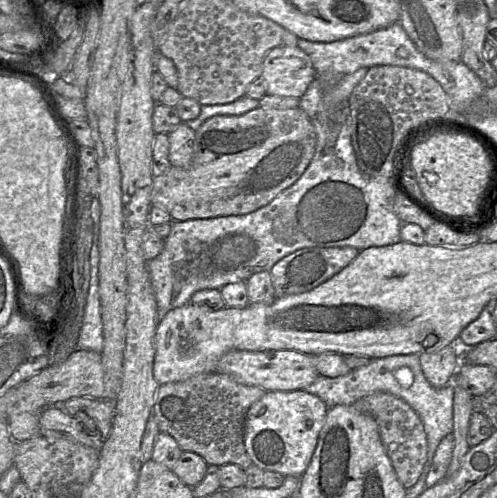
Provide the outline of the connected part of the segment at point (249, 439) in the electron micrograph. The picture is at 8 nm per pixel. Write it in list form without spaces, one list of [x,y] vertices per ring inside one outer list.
[[[304,389],[266,391],[246,417],[245,448],[253,464],[264,471],[301,477],[311,462],[328,410],[320,397]]]

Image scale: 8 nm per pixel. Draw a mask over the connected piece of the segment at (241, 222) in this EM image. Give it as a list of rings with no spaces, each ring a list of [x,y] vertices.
[[[316,76],[300,98],[299,108],[307,114],[313,125],[316,147],[310,164],[293,185],[266,206],[249,214],[172,222],[171,231],[164,239],[162,252],[147,263],[159,320],[170,310],[190,303],[195,292],[246,282],[253,274],[270,271],[282,258],[303,248],[354,247],[360,251],[401,241],[403,223],[395,211],[395,192],[389,179],[370,177],[357,165],[350,134],[348,102],[346,106],[330,108],[325,103],[323,81]]]

